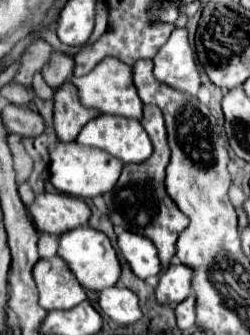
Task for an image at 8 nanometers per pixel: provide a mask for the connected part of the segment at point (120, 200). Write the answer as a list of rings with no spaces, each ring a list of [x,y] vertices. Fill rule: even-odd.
[[[145,106],[143,124],[145,124],[149,138],[153,140],[153,156],[149,156],[149,160],[145,160],[141,164],[127,164],[123,168],[115,188],[105,192],[103,200],[109,208],[111,222],[113,224],[121,222],[125,230],[153,240],[153,244],[159,250],[161,264],[167,266],[171,262],[171,258],[175,256],[175,242],[179,238],[179,232],[189,224],[189,220],[165,192],[165,168],[169,164],[169,146],[167,146],[163,114],[157,110],[157,106]]]

